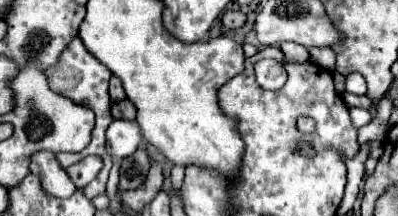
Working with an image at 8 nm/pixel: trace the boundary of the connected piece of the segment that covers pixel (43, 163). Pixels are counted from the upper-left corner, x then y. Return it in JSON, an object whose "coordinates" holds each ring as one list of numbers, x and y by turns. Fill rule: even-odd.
{"coordinates":[[36,153,30,163,30,171,36,173,42,181,42,189,56,197,70,197,76,191,76,185,68,177,68,173,58,165,54,153]]}

